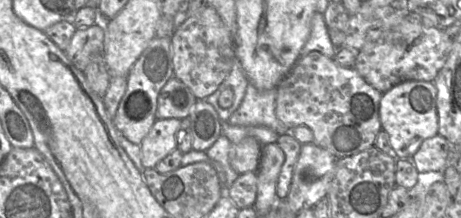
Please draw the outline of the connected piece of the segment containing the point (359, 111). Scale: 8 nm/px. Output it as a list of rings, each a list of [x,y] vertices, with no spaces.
[[[312,51],[300,57],[289,73],[277,86],[275,113],[287,129],[305,125],[313,133],[313,143],[329,151],[337,159],[358,154],[375,144],[382,130],[379,118],[381,92],[368,84],[355,68],[339,66],[333,58],[318,51]]]

